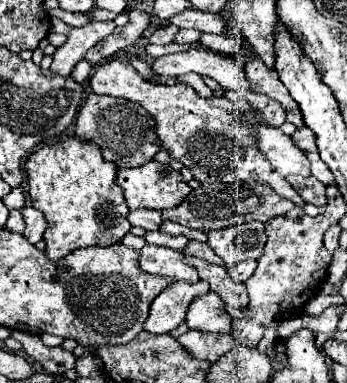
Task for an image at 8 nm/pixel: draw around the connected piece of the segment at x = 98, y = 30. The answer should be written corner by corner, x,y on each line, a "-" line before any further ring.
51,18
51,30
67,36
67,42
59,46
53,54
51,72
69,76
73,66
85,56
85,52
115,30
115,22
91,22
83,28
73,28
61,22
59,18

